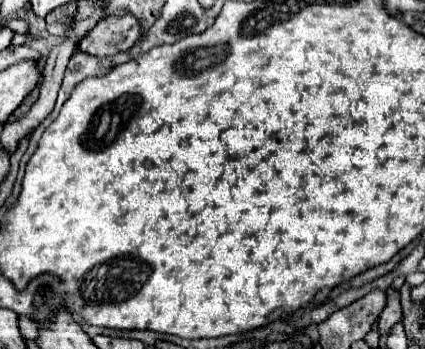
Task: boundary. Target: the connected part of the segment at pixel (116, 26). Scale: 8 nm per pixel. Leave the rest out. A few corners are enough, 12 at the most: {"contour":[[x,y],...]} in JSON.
{"contour":[[134,16],[100,20],[78,50],[112,56],[132,48],[142,26]]}

